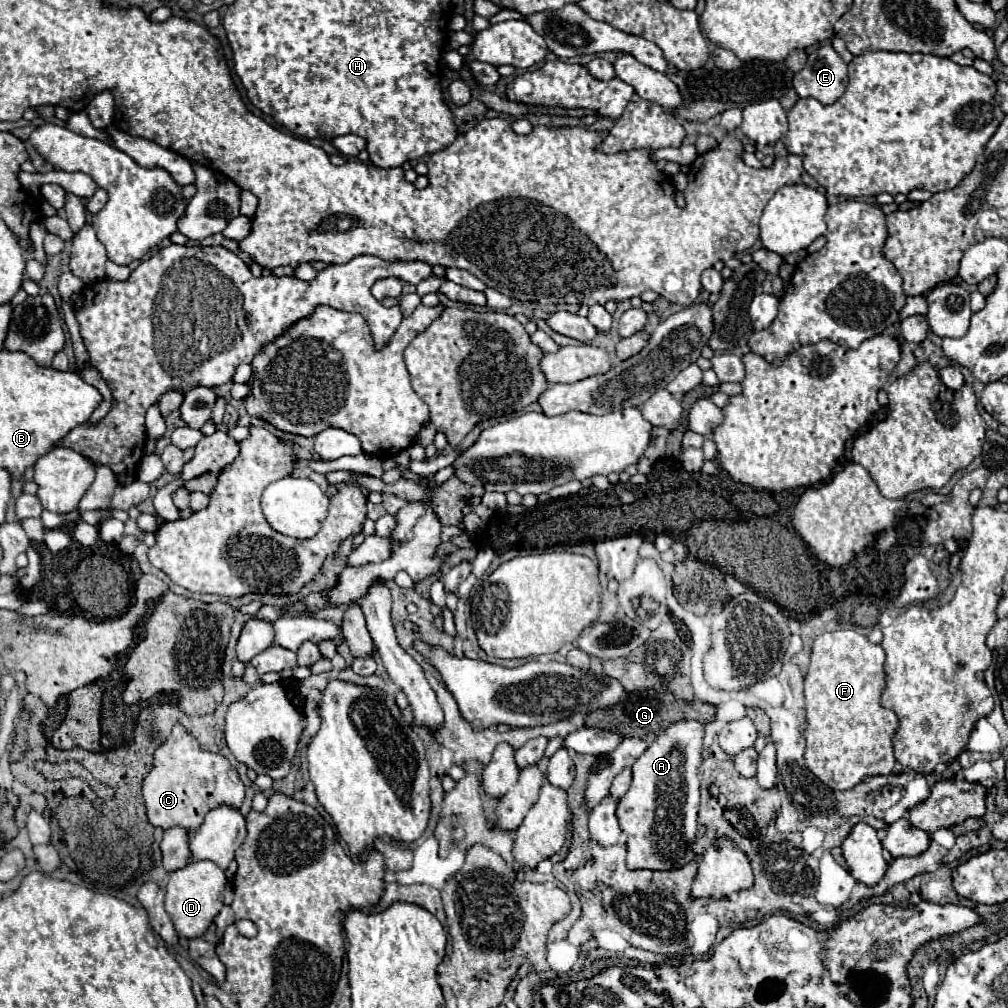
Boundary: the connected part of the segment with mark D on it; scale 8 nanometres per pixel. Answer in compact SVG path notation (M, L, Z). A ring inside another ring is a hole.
M194 860L186 868L180 868L170 874L168 886L166 886L166 912L170 920L174 922L174 928L180 936L192 940L200 938L208 926L214 922L216 914L222 910L222 894L228 880L224 870L220 870L210 860Z

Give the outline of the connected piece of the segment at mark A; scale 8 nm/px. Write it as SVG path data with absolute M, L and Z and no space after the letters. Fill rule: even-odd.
M696 720L672 724L632 764L632 786L616 806L616 818L628 836L628 870L676 870L696 858L692 842L698 834L700 780L696 772L702 760L702 728Z

